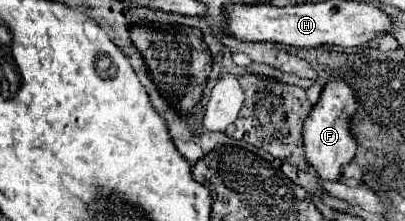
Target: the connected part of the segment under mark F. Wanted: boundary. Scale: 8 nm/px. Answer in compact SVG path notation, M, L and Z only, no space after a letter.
M340 77L330 79L324 87L318 103L312 107L312 113L304 121L304 149L308 163L316 169L322 179L338 179L342 165L352 161L356 153L356 141L350 137L350 117L354 117L354 91Z

